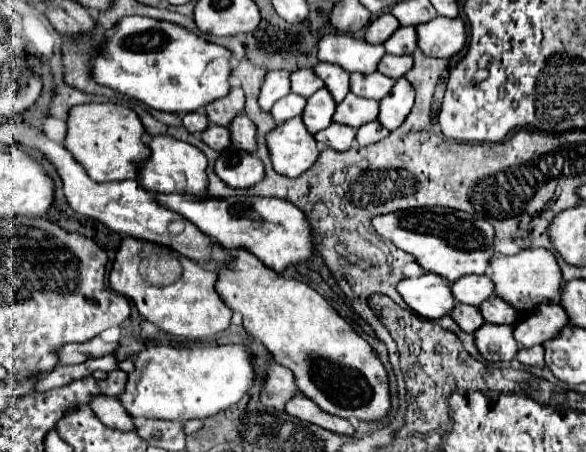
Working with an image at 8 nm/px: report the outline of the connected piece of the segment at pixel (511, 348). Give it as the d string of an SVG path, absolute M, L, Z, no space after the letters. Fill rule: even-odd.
M483 325L475 331L477 349L487 361L511 361L517 351L519 343L515 341L511 329L513 325Z

